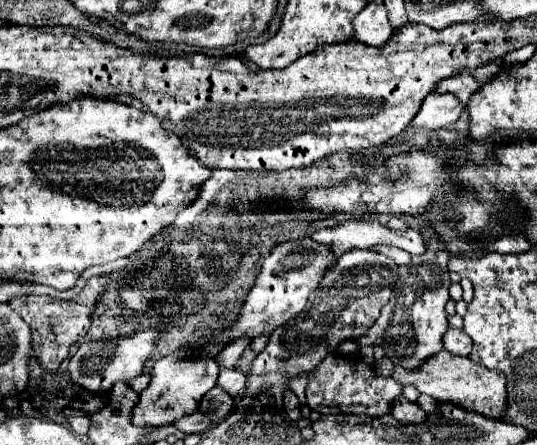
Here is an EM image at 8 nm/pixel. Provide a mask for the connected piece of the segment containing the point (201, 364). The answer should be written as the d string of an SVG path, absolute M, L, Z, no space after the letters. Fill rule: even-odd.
M183 344L173 354L161 358L155 362L151 372L149 386L139 394L139 404L133 410L133 422L141 426L161 426L161 424L173 424L173 420L181 418L183 414L197 412L199 402L203 396L217 384L219 364L217 360L185 360L185 348L189 344Z

